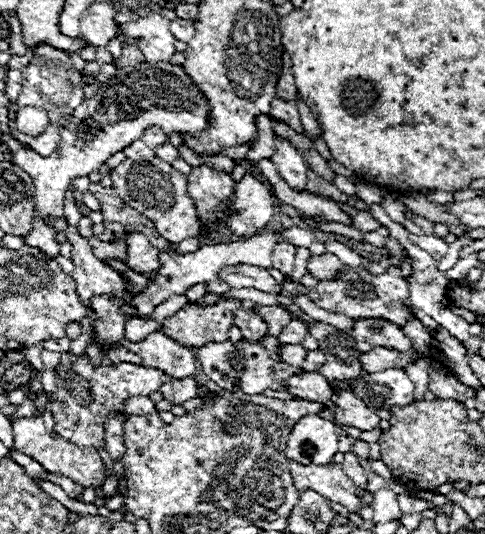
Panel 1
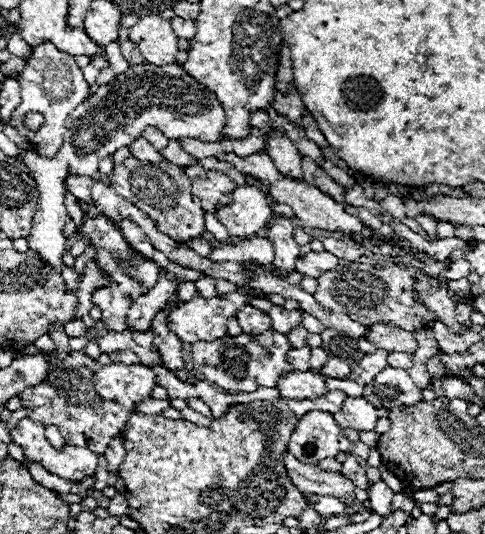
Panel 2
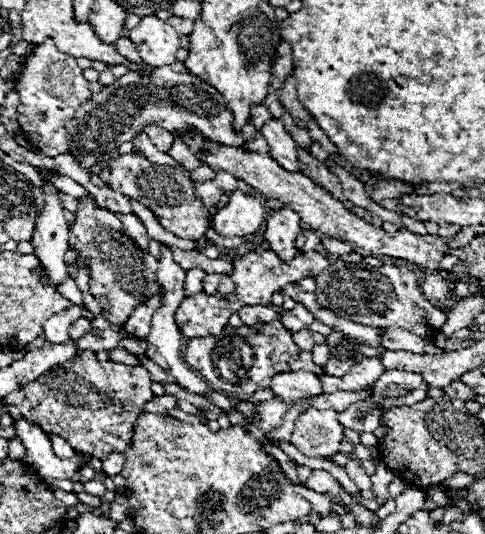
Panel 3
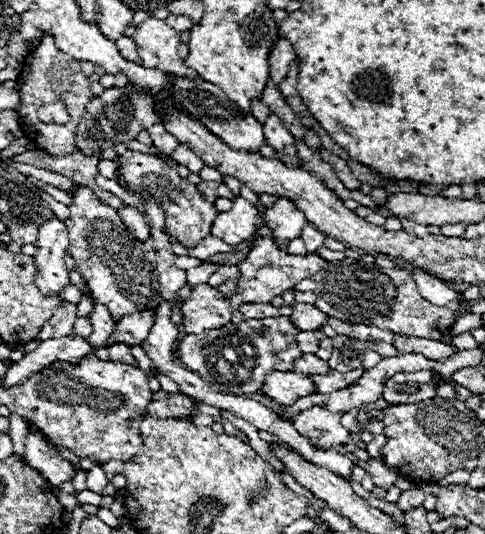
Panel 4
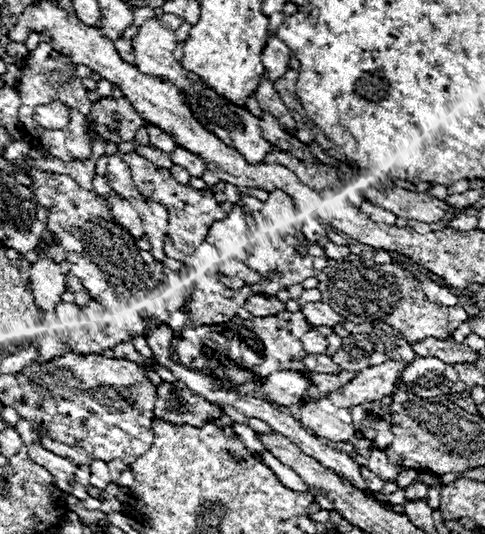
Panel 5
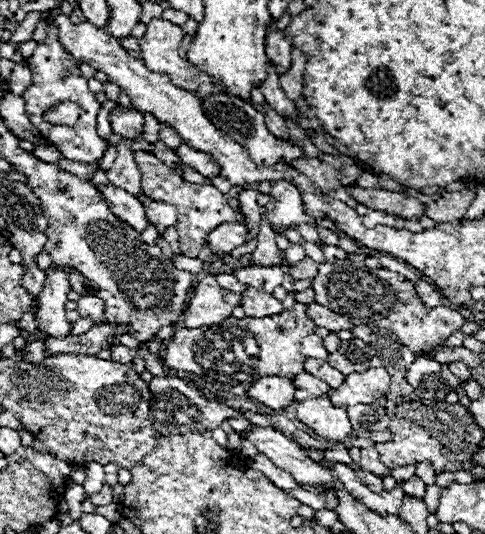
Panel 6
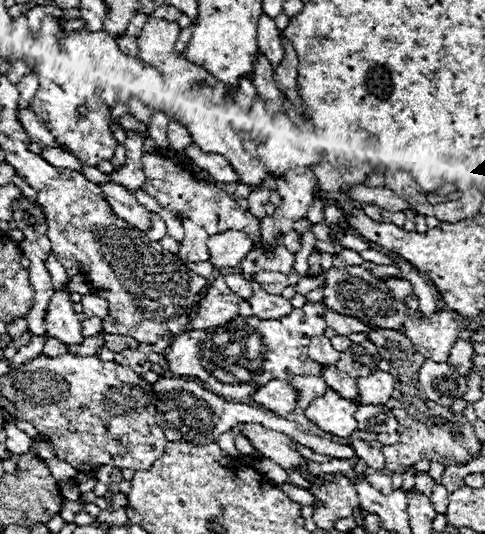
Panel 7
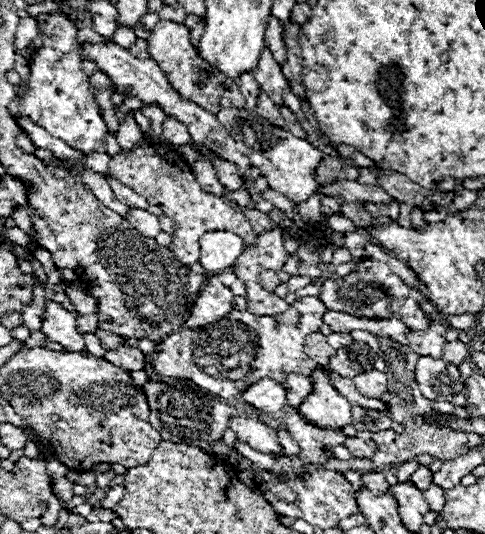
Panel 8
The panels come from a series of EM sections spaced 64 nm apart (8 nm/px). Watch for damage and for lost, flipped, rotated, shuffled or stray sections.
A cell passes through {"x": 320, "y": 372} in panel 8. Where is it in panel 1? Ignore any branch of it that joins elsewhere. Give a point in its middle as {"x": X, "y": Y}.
{"x": 315, "y": 440}

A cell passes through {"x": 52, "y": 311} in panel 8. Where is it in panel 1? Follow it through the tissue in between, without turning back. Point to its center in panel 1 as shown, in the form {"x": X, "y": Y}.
{"x": 150, "y": 94}

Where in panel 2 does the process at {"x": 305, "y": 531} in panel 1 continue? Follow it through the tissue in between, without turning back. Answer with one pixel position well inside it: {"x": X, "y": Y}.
{"x": 312, "y": 521}

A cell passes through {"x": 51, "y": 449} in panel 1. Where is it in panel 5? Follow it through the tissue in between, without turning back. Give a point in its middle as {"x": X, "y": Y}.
{"x": 63, "y": 469}

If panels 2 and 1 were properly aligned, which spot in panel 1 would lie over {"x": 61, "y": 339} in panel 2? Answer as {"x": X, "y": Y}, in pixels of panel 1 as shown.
{"x": 61, "y": 339}

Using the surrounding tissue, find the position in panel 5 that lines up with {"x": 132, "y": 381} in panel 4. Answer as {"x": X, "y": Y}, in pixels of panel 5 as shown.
{"x": 137, "y": 379}

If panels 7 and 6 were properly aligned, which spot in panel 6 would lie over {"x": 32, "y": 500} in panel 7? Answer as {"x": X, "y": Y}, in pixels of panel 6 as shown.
{"x": 25, "y": 498}

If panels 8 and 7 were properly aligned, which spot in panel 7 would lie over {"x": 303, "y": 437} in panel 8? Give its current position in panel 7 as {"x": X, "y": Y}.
{"x": 310, "y": 439}

